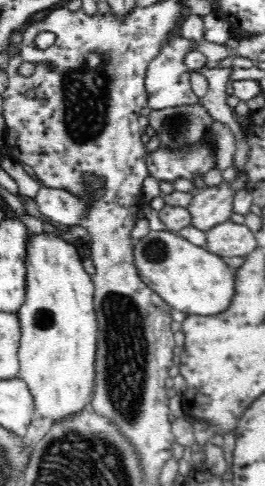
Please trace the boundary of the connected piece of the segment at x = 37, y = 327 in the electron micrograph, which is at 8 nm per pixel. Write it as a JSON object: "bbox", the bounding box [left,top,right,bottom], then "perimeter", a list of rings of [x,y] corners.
{"bbox":[17,226,98,421],"perimeter":[[[47,226],[43,233],[29,233],[25,251],[26,298],[17,313],[21,330],[18,347],[20,378],[33,394],[36,416],[55,421],[83,409],[95,382],[94,357],[98,340],[95,284],[83,266],[84,259],[79,256],[76,245]]]}

